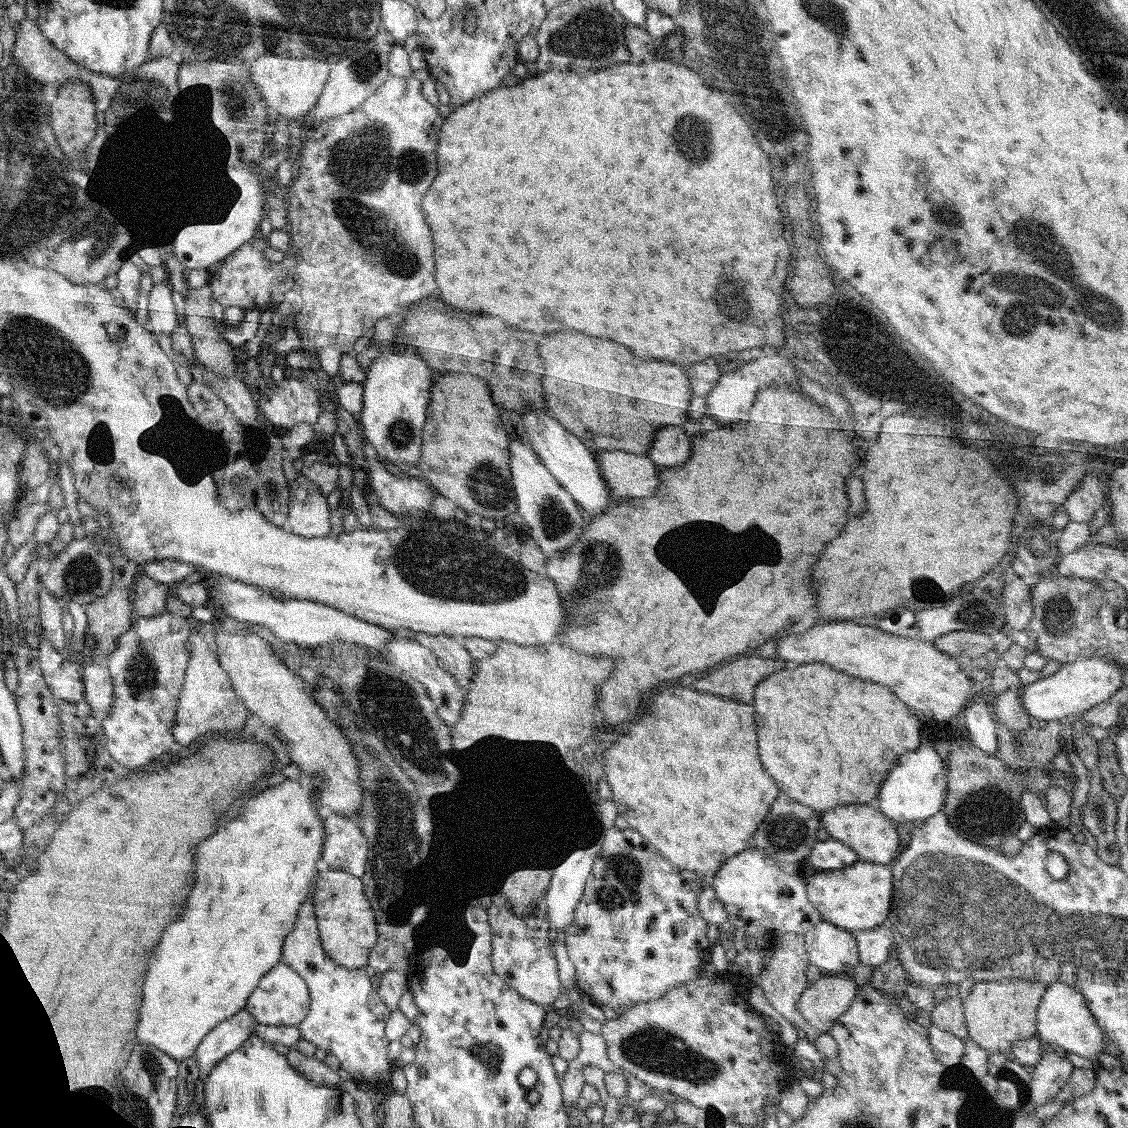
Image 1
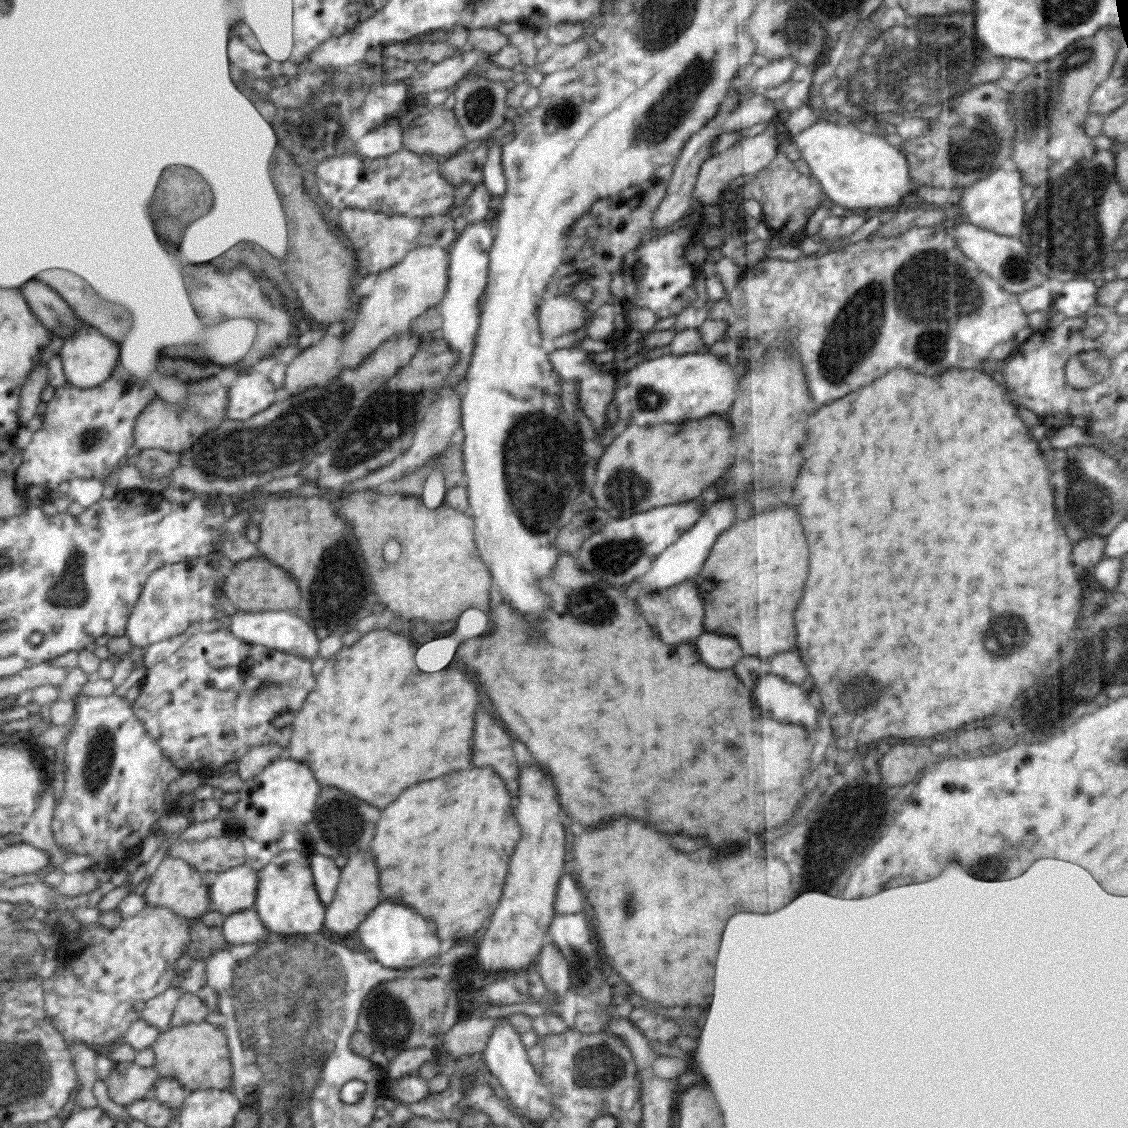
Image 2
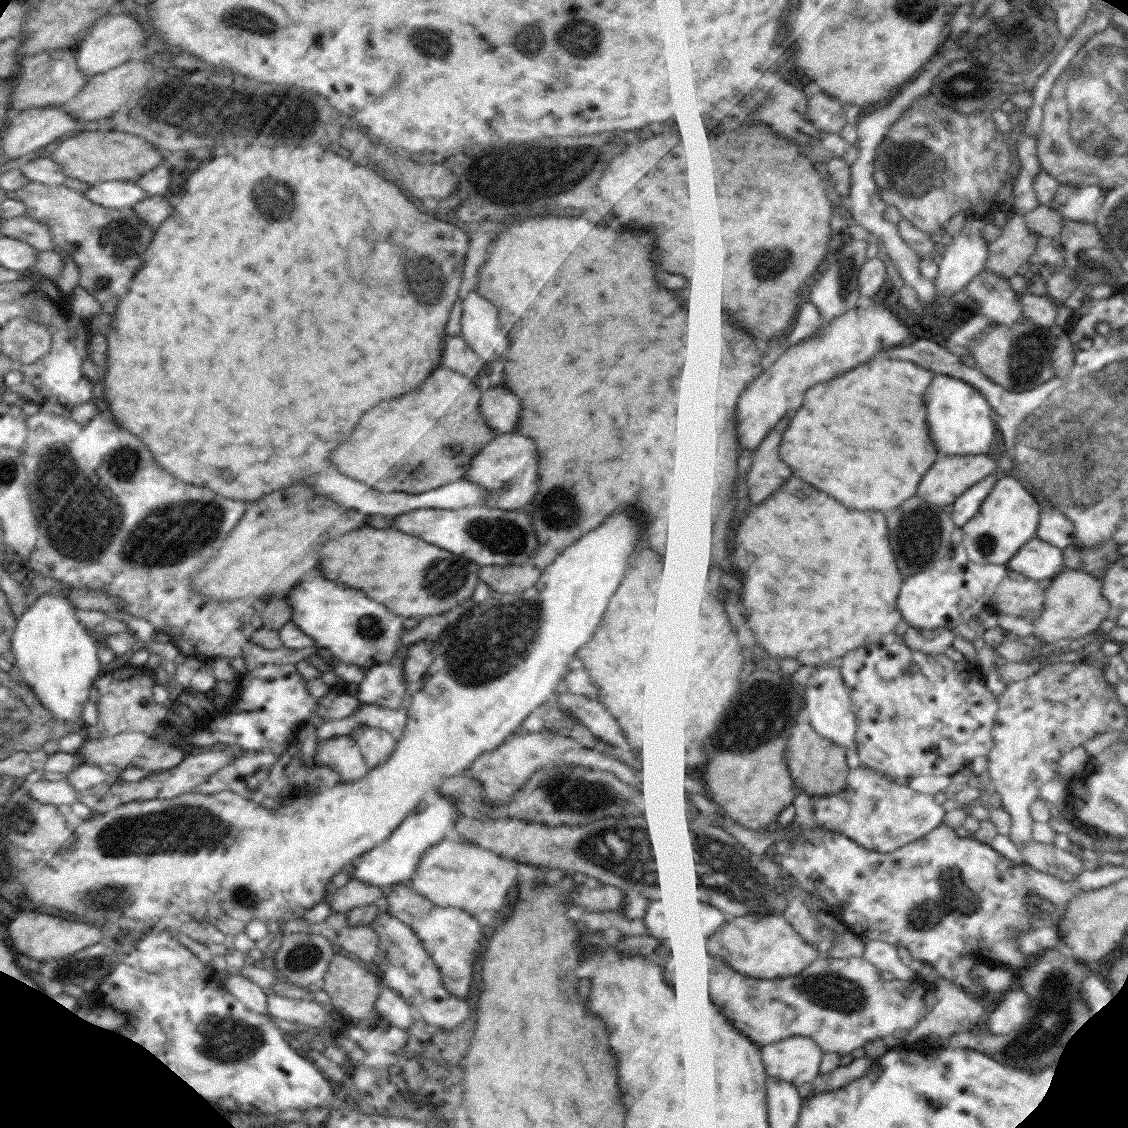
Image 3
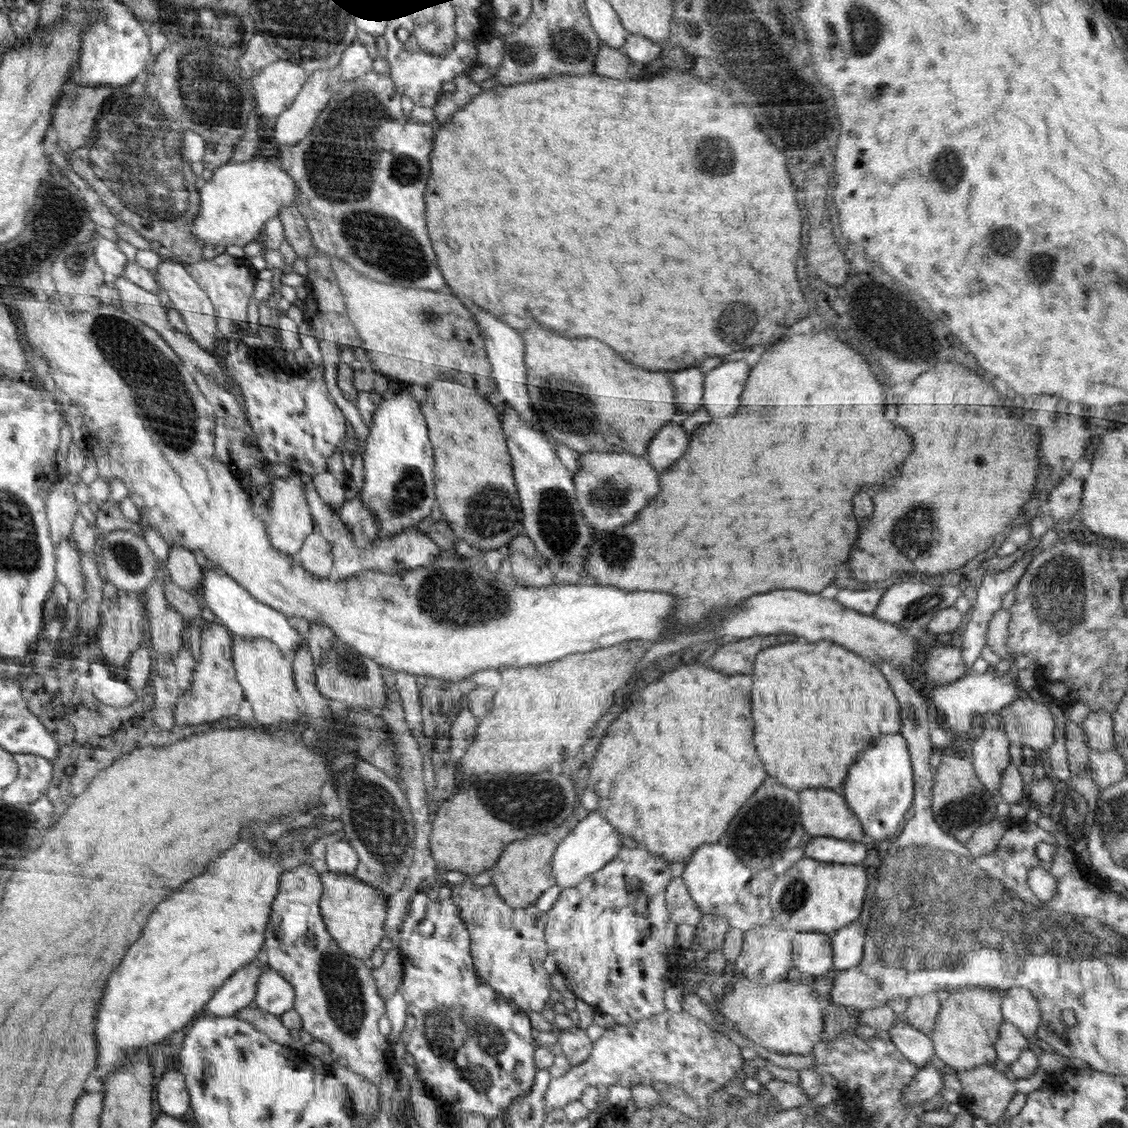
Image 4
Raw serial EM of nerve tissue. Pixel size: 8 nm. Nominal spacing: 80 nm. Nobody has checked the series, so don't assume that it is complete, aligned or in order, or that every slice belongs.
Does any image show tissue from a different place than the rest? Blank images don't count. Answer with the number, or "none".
none

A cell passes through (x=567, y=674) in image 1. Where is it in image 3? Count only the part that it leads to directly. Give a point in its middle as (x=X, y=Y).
(x=644, y=655)

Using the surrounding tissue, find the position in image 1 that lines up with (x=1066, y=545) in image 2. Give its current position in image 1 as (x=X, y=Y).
(x=622, y=63)

